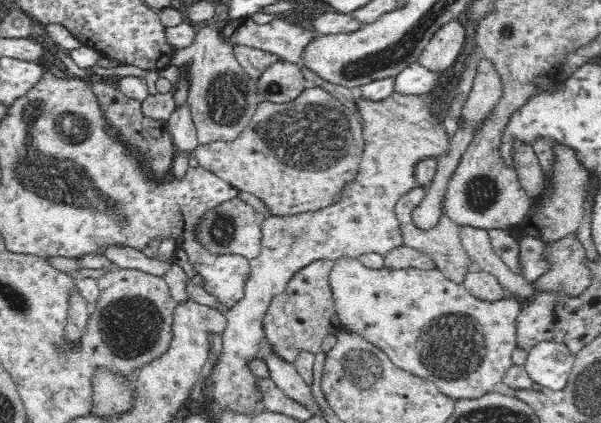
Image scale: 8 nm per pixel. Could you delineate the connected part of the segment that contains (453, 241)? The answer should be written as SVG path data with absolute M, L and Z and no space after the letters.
M418 186L410 190L410 192L406 192L396 203L394 212L400 223L403 245L430 255L437 269L441 270L444 276L447 276L452 282L462 285L464 277L475 269L475 267L473 266L472 259L470 259L461 244L459 226L450 217L447 217L444 212L441 214L436 226L428 230L418 229L412 222L412 211L418 206L419 202L422 202L424 196L426 196L426 187Z

